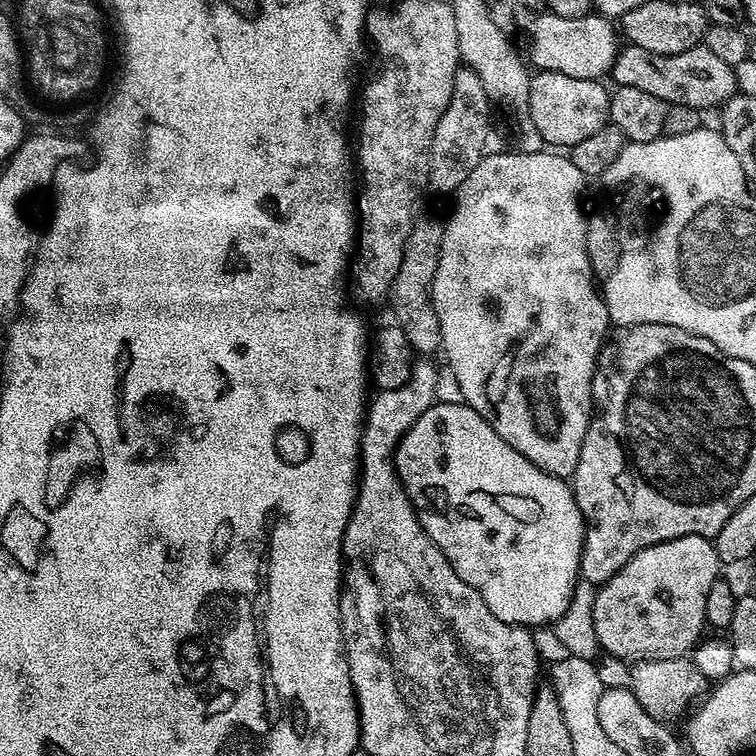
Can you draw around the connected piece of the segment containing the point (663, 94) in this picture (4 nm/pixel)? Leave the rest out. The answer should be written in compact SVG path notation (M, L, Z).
M625 43L617 51L610 80L616 86L634 86L634 90L654 94L654 98L662 98L667 105L685 104L701 110L719 109L738 92L734 68L703 46L682 50L682 54L654 54L642 50L642 46Z

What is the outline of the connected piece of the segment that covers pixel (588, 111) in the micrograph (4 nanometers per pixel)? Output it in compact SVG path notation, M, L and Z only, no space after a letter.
M537 71L530 82L528 115L545 145L556 150L571 150L578 142L598 134L609 123L609 89L603 88L600 80L570 78L570 74Z

